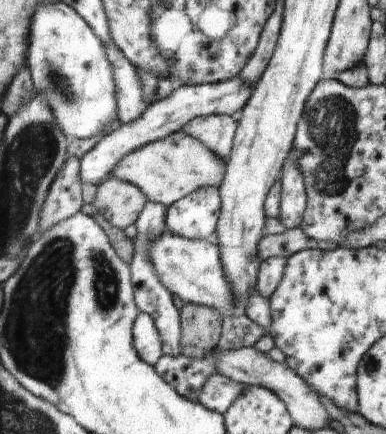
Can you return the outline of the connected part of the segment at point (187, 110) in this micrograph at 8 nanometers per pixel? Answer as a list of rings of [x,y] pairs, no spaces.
[[[232,79],[210,84],[182,84],[177,85],[171,96],[158,102],[152,102],[149,109],[138,119],[128,124],[122,124],[118,129],[112,130],[82,158],[79,159],[79,177],[81,184],[100,185],[110,177],[112,171],[130,153],[140,150],[143,146],[154,141],[172,136],[172,133],[180,132],[196,117],[212,116],[213,114],[227,114],[242,112],[251,98],[254,85],[242,79]]]

